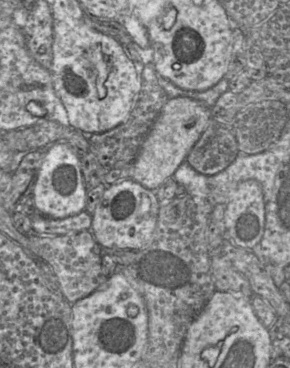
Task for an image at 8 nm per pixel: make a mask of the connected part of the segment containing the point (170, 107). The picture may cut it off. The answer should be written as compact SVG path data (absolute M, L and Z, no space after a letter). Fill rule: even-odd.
M189 97L168 99L142 142L130 178L143 187L155 191L168 178L172 178L177 168L186 161L188 153L211 118L211 108L200 101Z

